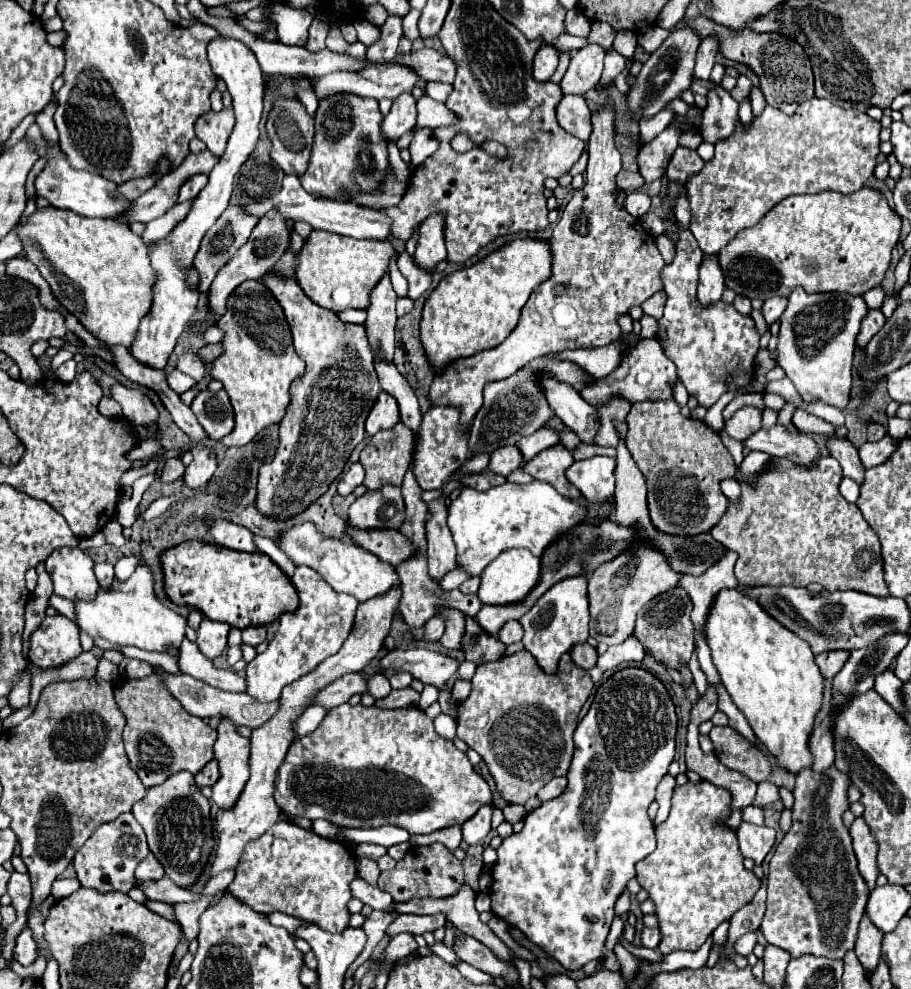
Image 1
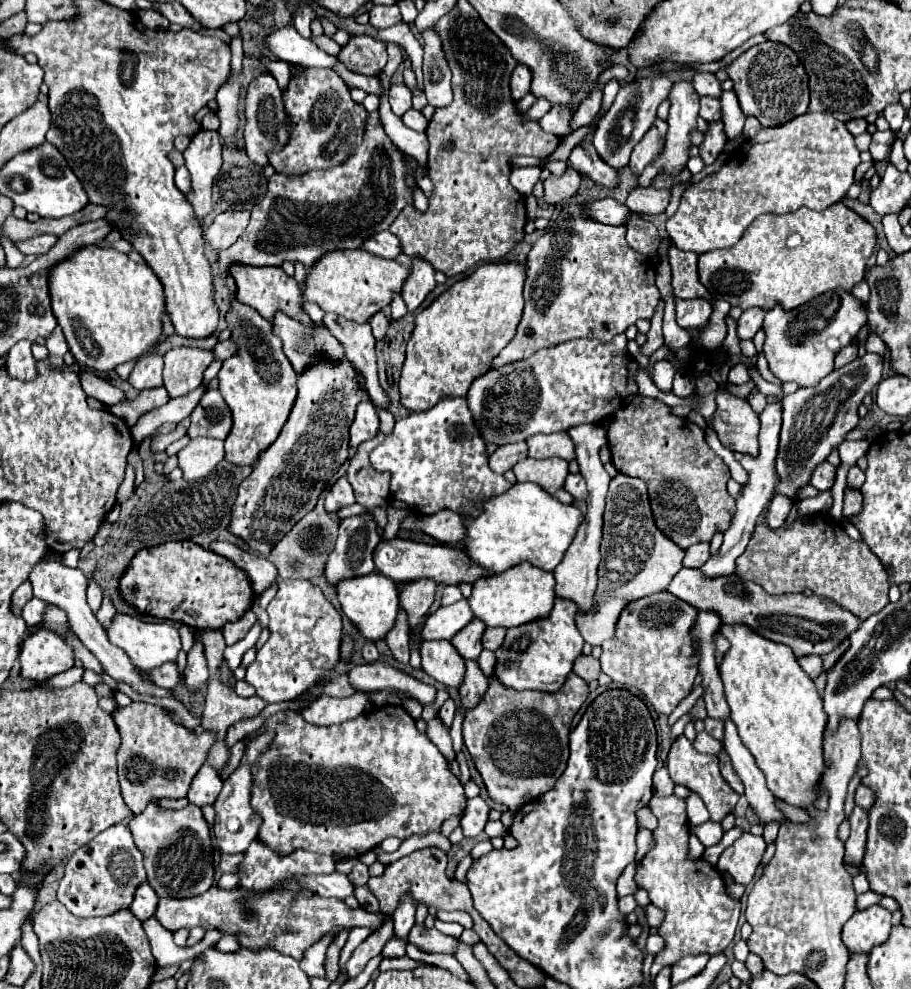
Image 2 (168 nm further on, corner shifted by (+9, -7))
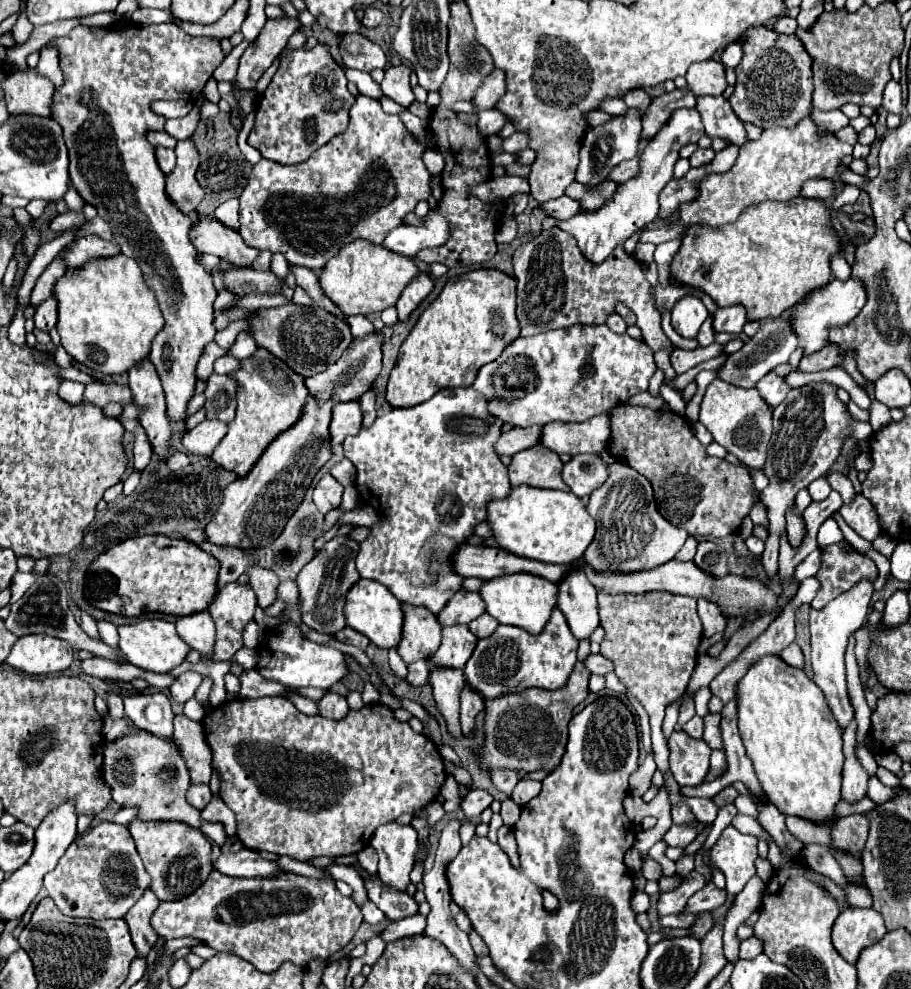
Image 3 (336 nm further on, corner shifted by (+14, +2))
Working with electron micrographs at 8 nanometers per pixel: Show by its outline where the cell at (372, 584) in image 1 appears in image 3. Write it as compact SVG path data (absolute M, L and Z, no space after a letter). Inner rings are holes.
M360 579L348 593L344 615L346 615L348 627L366 635L374 645L378 645L382 649L398 647L398 643L402 639L402 623L404 623L402 605L382 583Z

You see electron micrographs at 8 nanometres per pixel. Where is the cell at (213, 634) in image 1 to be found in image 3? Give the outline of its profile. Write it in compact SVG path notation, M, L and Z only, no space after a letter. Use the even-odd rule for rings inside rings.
M188 671L188 673L182 673L174 685L170 687L170 697L176 701L176 703L186 703L188 699L192 699L196 695L196 689L198 685L202 683L202 675L196 673L196 671Z

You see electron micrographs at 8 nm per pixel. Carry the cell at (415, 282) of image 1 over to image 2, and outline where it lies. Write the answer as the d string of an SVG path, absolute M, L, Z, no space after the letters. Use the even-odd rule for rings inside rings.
M401 292L393 294L393 300L391 300L389 308L391 308L391 318L401 318L401 316L407 314L407 306L405 306L405 300L403 300Z

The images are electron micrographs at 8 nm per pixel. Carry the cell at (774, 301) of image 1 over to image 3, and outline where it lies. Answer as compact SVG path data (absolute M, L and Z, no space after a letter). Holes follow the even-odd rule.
M734 305L734 307L724 307L724 309L716 309L712 313L712 327L716 333L740 333L742 327L746 323L746 309L742 305Z

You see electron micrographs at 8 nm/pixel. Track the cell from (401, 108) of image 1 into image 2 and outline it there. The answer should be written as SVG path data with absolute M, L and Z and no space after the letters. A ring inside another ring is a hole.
M393 84L389 88L389 104L397 116L403 116L411 108L411 90L405 84Z

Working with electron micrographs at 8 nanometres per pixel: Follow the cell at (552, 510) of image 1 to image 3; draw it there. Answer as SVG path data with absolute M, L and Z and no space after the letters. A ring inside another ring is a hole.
M516 487L508 499L496 499L488 505L488 523L502 549L544 561L544 563L572 563L580 559L594 539L596 523L588 515L586 505L572 491Z

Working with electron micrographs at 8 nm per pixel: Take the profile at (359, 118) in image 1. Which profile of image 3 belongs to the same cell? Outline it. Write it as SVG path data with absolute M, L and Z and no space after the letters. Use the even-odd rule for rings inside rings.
M322 43L312 49L306 49L306 45L296 51L284 49L278 59L278 69L256 103L256 119L248 143L270 161L296 165L306 161L334 135L346 131L348 111L356 97L346 89L348 81L342 67L338 67Z

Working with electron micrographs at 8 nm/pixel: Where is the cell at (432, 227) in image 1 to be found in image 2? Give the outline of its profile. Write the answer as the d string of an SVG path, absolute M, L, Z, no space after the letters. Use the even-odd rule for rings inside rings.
M413 256L411 262L413 266L409 276L405 278L401 294L405 298L407 308L415 310L425 300L425 296L435 288L435 270L427 260L421 260L421 258Z

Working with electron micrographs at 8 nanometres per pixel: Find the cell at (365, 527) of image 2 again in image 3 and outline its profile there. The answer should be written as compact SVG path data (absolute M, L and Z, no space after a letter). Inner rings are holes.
M346 535L334 537L322 547L318 557L314 557L308 565L304 565L304 569L296 577L302 623L306 623L310 629L314 629L318 633L334 635L334 633L338 633L340 629L346 627L346 623L344 623L346 595L352 589L352 585L360 579L356 565L354 565L356 553L358 553L356 541L348 539Z

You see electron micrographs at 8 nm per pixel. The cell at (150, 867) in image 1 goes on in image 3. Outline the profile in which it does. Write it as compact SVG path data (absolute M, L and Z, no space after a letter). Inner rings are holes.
M146 889L142 899L124 917L130 927L132 943L136 947L136 957L146 957L150 953L150 949L154 947L154 943L158 941L158 935L150 925L150 917L154 915L158 905L160 905L160 901L156 899L156 895L152 895L152 891Z

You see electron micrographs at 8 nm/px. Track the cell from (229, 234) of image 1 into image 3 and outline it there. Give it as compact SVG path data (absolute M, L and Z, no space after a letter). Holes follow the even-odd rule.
M230 199L226 203L222 203L216 211L214 217L220 219L220 223L228 225L230 229L238 229L240 221L238 221L238 199Z

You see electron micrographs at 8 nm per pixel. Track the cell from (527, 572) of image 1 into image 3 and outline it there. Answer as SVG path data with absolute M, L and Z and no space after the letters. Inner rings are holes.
M516 573L486 581L480 589L480 595L486 603L486 613L490 613L498 623L522 627L528 633L540 633L548 623L552 609L556 607L556 591L558 585L550 583L548 579L540 579L530 573Z

